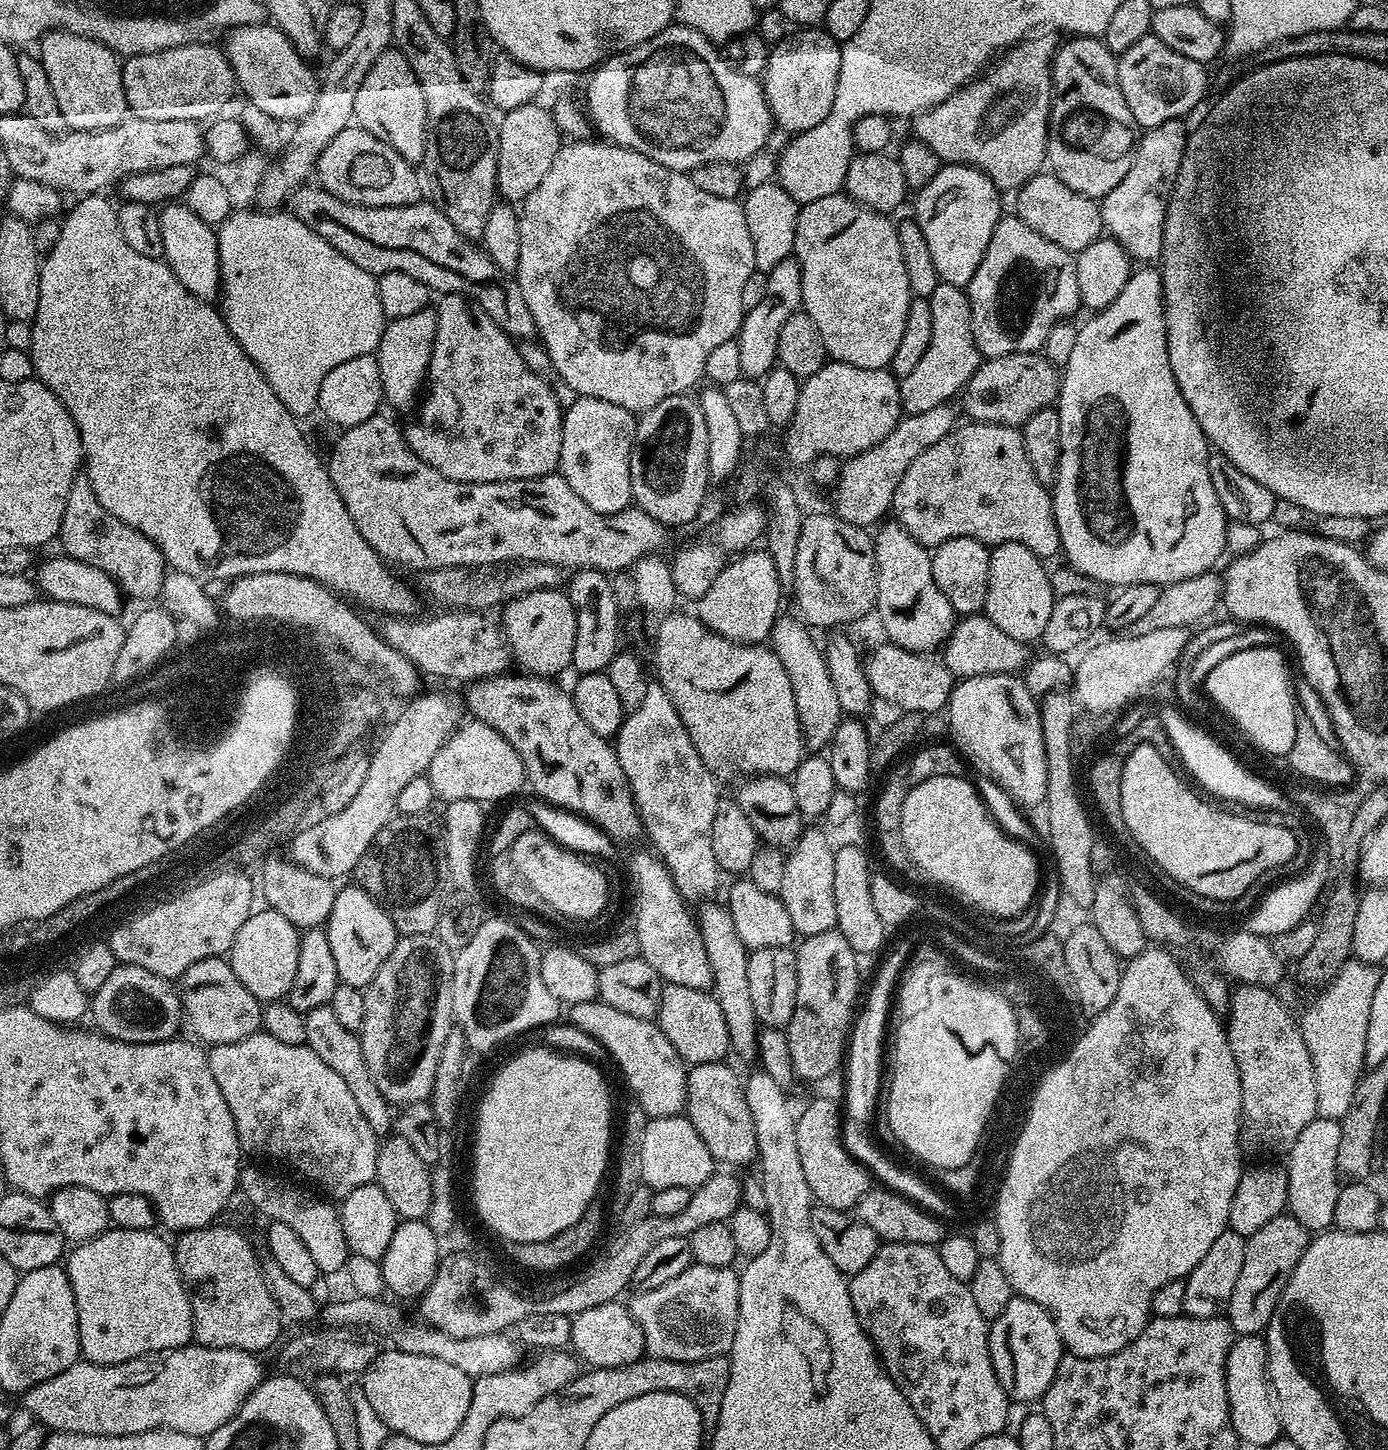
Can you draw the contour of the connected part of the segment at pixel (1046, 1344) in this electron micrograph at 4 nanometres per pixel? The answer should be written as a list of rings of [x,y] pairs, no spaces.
[[[1013,1295],[1010,1306],[998,1314],[996,1320],[991,1321],[988,1329],[988,1349],[994,1366],[994,1374],[998,1374],[998,1382],[1003,1386],[1009,1401],[1039,1401],[1044,1391],[1054,1382],[1054,1374],[1058,1370],[1060,1357],[1065,1355],[1066,1349],[1060,1341],[1056,1329],[1056,1321],[1038,1302],[1027,1300],[1025,1296]]]

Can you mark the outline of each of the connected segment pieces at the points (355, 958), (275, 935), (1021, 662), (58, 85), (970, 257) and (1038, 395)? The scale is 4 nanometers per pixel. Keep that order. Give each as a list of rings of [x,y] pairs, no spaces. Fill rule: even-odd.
[[[341,887],[334,898],[334,910],[326,925],[330,938],[330,950],[334,953],[334,962],[338,966],[338,978],[341,984],[367,988],[369,982],[378,974],[382,962],[394,950],[398,933],[388,916],[388,911],[369,894],[365,888]]]
[[[271,910],[253,911],[238,930],[232,943],[230,963],[238,981],[260,1002],[280,1002],[285,999],[298,970],[298,950],[301,933],[282,914]]]
[[[983,614],[957,619],[956,626],[948,635],[942,649],[942,663],[953,677],[969,676],[1011,676],[1028,667],[1029,645],[1018,638],[1010,638],[1003,630],[998,630],[994,622]]]
[[[51,31],[43,35],[39,41],[38,59],[44,65],[50,78],[50,86],[54,86],[54,98],[58,98],[58,107],[62,110],[62,118],[66,118],[68,128],[73,132],[97,132],[110,126],[118,126],[129,115],[126,94],[124,93],[124,70],[116,53],[106,45],[88,37],[64,31]]]
[[[944,164],[915,196],[914,219],[926,238],[926,246],[930,246],[934,270],[938,270],[943,283],[967,289],[986,254],[986,246],[990,246],[990,234],[1000,221],[1001,193],[984,172],[968,164]]]
[[[1015,352],[1005,356],[993,356],[985,359],[976,367],[976,373],[968,379],[962,393],[964,412],[969,421],[978,424],[1006,424],[1022,426],[1038,410],[1051,408],[1057,403],[1060,394],[1061,373],[1057,365],[1052,364],[1040,352]]]

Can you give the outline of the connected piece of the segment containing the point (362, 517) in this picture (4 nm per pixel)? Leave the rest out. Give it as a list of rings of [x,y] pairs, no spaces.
[[[384,415],[371,416],[366,422],[358,422],[358,426],[343,429],[332,453],[326,456],[326,467],[346,510],[350,510],[350,518],[354,518],[354,526],[358,526],[362,538],[366,538],[368,545],[389,565],[401,564],[404,568],[419,570],[476,570],[481,566],[504,566],[507,560],[516,560],[512,562],[555,564],[561,570],[596,568],[613,574],[631,569],[643,556],[659,553],[668,540],[664,525],[641,508],[629,506],[620,515],[609,517],[590,510],[559,474],[485,484],[446,478],[418,458],[409,437],[405,433],[403,436],[399,426]]]

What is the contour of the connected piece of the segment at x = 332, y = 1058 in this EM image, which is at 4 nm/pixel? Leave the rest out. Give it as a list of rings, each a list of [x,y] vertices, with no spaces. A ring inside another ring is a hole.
[[[331,1006],[304,1013],[304,1021],[306,1022],[304,1043],[310,1050],[314,1050],[314,1054],[318,1054],[318,1058],[322,1058],[322,1062],[326,1062],[326,1066],[330,1066],[330,1070],[334,1070],[334,1074],[342,1078],[342,1082],[346,1082],[350,1094],[354,1094],[354,1102],[358,1102],[358,1110],[362,1110],[362,1118],[370,1122],[370,1130],[374,1130],[376,1137],[387,1137],[394,1128],[394,1108],[378,1090],[377,1083],[370,1076],[370,1070],[362,1054],[359,1035],[346,1030],[346,1026],[338,1023],[338,1017],[335,1016]]]

